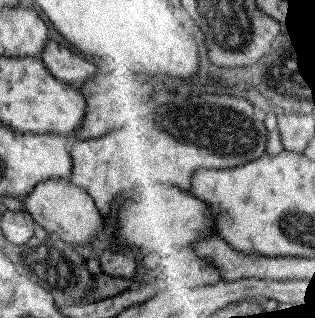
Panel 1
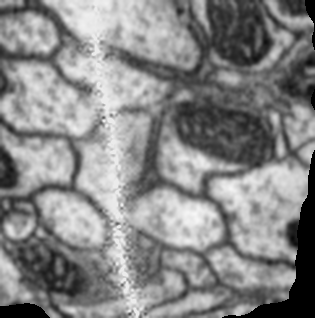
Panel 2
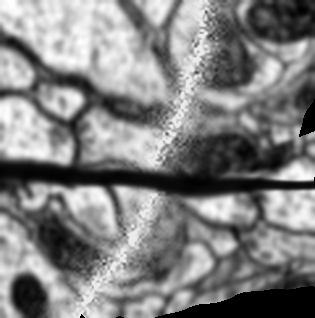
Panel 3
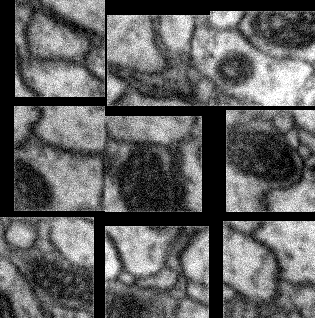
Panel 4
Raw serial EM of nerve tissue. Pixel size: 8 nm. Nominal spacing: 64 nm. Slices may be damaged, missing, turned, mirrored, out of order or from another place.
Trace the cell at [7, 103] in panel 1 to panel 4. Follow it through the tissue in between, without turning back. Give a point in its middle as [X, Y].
[75, 116]

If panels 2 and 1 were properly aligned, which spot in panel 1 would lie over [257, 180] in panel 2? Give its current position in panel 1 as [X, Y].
[255, 175]

